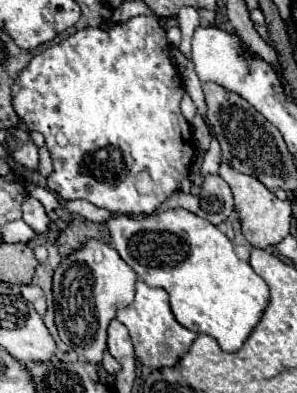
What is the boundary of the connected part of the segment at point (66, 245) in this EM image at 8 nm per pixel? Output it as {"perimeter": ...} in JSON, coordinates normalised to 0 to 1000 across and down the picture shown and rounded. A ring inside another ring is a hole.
{"perimeter":[[[266,555],[266,560],[246,560],[192,606],[192,631],[199,641],[212,641],[212,651],[232,651],[246,641],[259,641],[300,606],[320,606],[320,611],[347,611],[367,621],[367,590],[360,590],[360,575],[354,570],[320,570],[320,565],[300,565],[286,555]]]}

